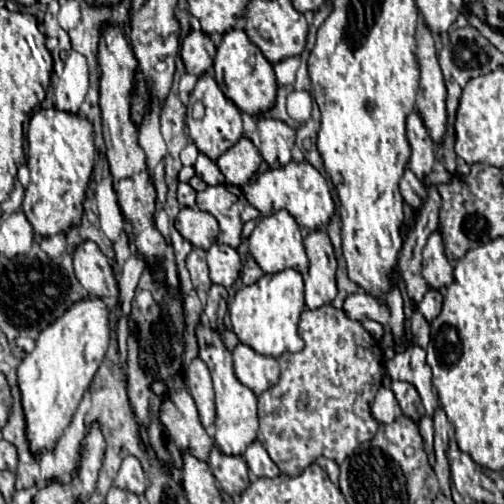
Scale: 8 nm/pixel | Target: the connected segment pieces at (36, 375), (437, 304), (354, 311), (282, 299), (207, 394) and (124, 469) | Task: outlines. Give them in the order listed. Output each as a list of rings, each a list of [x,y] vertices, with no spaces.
[[[85,299],[67,309],[59,321],[43,329],[37,337],[33,353],[29,353],[19,369],[17,383],[25,417],[27,445],[31,453],[53,451],[71,423],[79,401],[87,393],[109,345],[109,311],[101,299]]]
[[[429,289],[429,291],[425,293],[425,297],[423,297],[423,301],[417,305],[419,313],[425,317],[427,323],[431,323],[431,321],[441,313],[441,301],[443,301],[441,293],[435,291],[435,289]]]
[[[361,289],[345,299],[343,311],[349,319],[355,319],[355,321],[373,319],[373,321],[381,323],[388,331],[389,309],[387,309],[387,305],[381,305],[379,301],[375,301],[375,297],[367,297],[367,293],[363,293]]]
[[[283,269],[279,273],[267,273],[253,285],[239,289],[229,305],[229,315],[233,332],[239,337],[239,341],[251,345],[251,349],[261,355],[279,357],[285,351],[297,353],[303,349],[303,339],[297,333],[303,309],[303,277],[295,269]]]
[[[195,357],[187,367],[187,383],[189,383],[189,393],[193,395],[197,405],[201,425],[207,429],[215,421],[215,395],[209,369],[199,357]]]
[[[125,457],[121,463],[121,469],[115,477],[115,485],[119,489],[127,489],[133,491],[137,495],[143,495],[145,487],[147,487],[147,477],[141,469],[141,463],[135,457]]]

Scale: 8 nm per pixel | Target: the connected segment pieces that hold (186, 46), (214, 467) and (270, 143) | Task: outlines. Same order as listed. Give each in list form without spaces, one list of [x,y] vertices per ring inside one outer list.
[[[191,29],[181,43],[181,59],[187,67],[187,73],[199,75],[213,65],[215,45],[207,33]]]
[[[217,445],[209,453],[209,467],[215,475],[217,485],[229,493],[231,497],[237,497],[247,485],[249,485],[249,469],[243,457],[239,455],[225,455]]]
[[[259,117],[257,129],[251,133],[251,141],[261,151],[269,167],[285,165],[291,159],[291,147],[295,143],[295,129],[291,129],[285,121]]]

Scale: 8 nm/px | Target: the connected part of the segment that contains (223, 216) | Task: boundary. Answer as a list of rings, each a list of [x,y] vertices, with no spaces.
[[[221,183],[207,187],[197,193],[197,207],[211,213],[219,223],[219,243],[225,243],[233,249],[241,243],[241,229],[247,221],[257,219],[261,213],[243,197],[243,191],[237,185]]]

